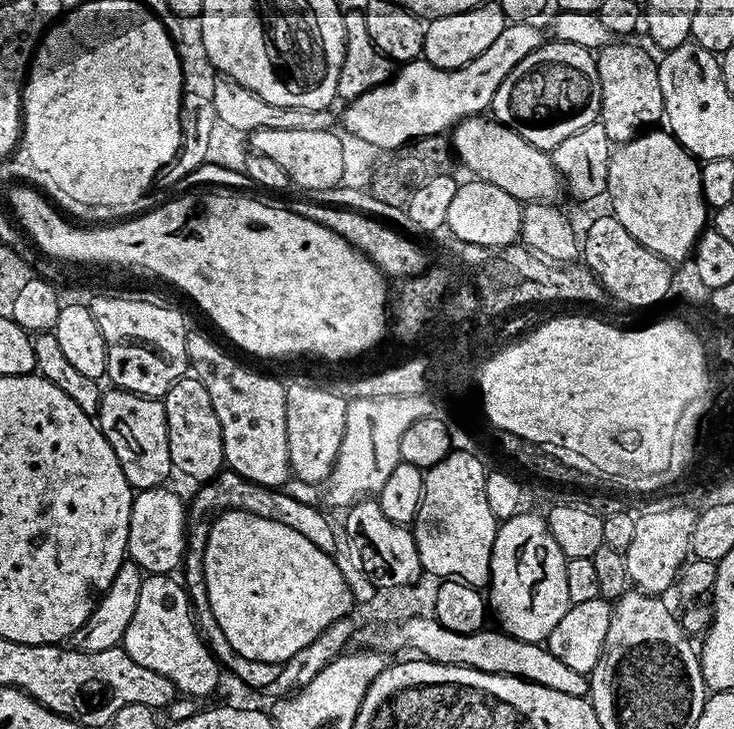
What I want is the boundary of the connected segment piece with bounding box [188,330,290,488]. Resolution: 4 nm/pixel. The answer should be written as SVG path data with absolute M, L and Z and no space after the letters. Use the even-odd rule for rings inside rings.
M196 330L188 333L188 362L197 380L206 386L214 402L214 414L222 426L222 446L224 463L242 478L265 484L268 488L280 488L290 480L288 466L288 439L286 438L286 388L272 376L251 372L244 364L239 364L228 352L223 352L208 336Z

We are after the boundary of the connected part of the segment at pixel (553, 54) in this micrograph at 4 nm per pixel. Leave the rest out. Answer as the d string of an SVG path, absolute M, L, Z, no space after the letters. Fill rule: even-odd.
M559 42L541 44L538 50L526 54L526 58L522 58L522 62L518 62L518 66L514 66L510 74L506 74L502 86L498 86L494 94L490 112L501 124L515 130L535 148L545 150L556 148L558 142L570 138L570 134L578 134L582 126L597 123L600 115L600 83L595 55L589 49L573 44Z

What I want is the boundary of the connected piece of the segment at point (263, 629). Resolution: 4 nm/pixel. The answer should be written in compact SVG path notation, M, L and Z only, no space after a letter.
M240 508L221 512L207 529L204 576L210 609L227 641L243 658L262 663L282 665L293 659L304 647L320 640L332 623L340 622L354 607L354 593L348 580L329 553L318 550L298 530Z

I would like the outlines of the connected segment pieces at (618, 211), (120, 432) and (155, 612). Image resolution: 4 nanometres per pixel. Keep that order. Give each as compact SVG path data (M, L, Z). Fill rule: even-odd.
M645 130L639 136L635 136L632 140L627 140L624 144L619 145L608 157L608 191L607 199L612 199L611 215L618 218L618 222L622 222L622 226L626 226L626 230L630 230L630 234L634 234L634 238L638 238L638 242L642 242L642 246L646 246L654 254L658 254L663 260L669 262L677 262L676 260L689 259L690 253L695 249L697 240L700 239L701 232L705 231L706 221L709 219L710 212L704 203L704 195L702 194L702 186L700 185L701 165L696 157L691 156L687 150L682 147L678 141L672 137L671 132L667 130Z
M112 386L100 397L98 423L100 433L110 442L118 462L122 466L122 474L126 474L133 489L158 488L165 483L168 475L173 475L172 459L170 458L170 438L166 430L166 410L163 399L155 396L139 396L121 388Z
M145 575L142 591L138 594L138 607L134 609L134 618L130 618L130 626L126 626L122 647L130 654L130 658L134 658L134 662L138 662L138 666L146 666L146 670L154 670L170 678L170 682L174 682L177 693L184 695L185 692L188 696L208 696L220 684L221 665L202 639L197 629L197 621L194 619L193 607L189 603L188 590L175 575Z

